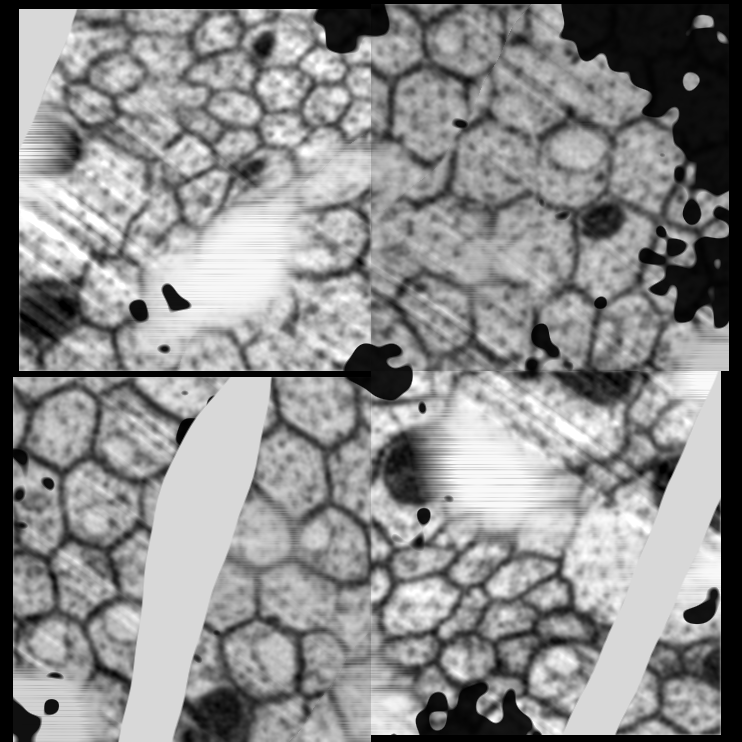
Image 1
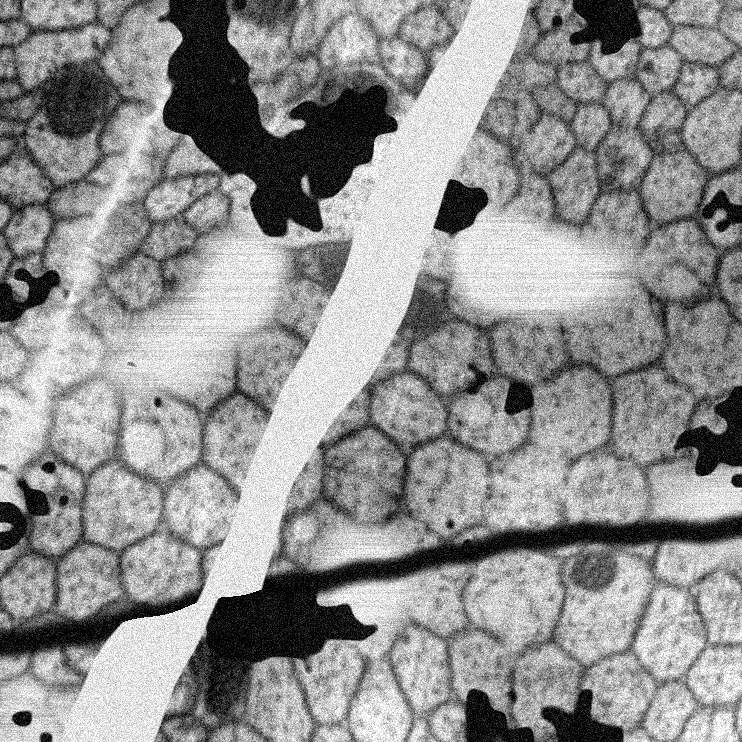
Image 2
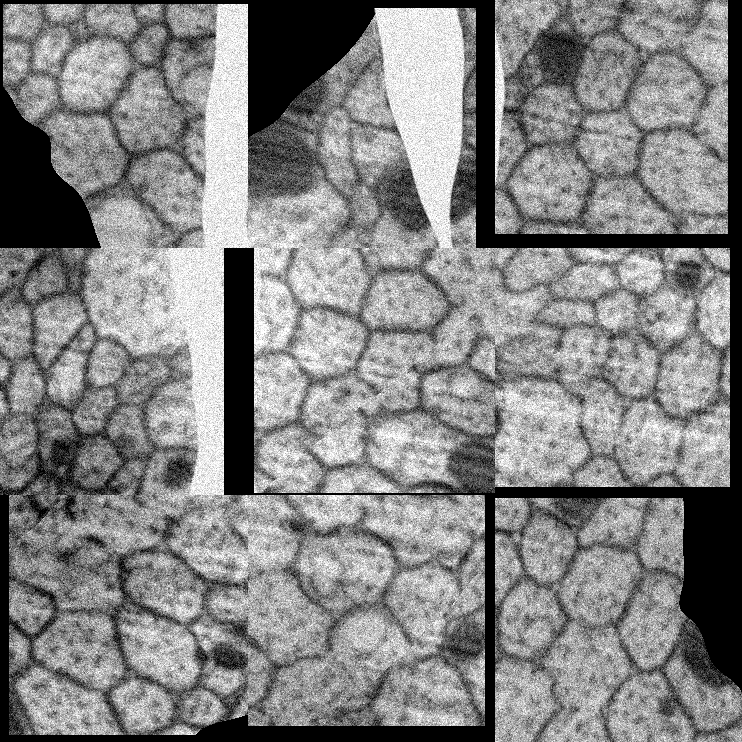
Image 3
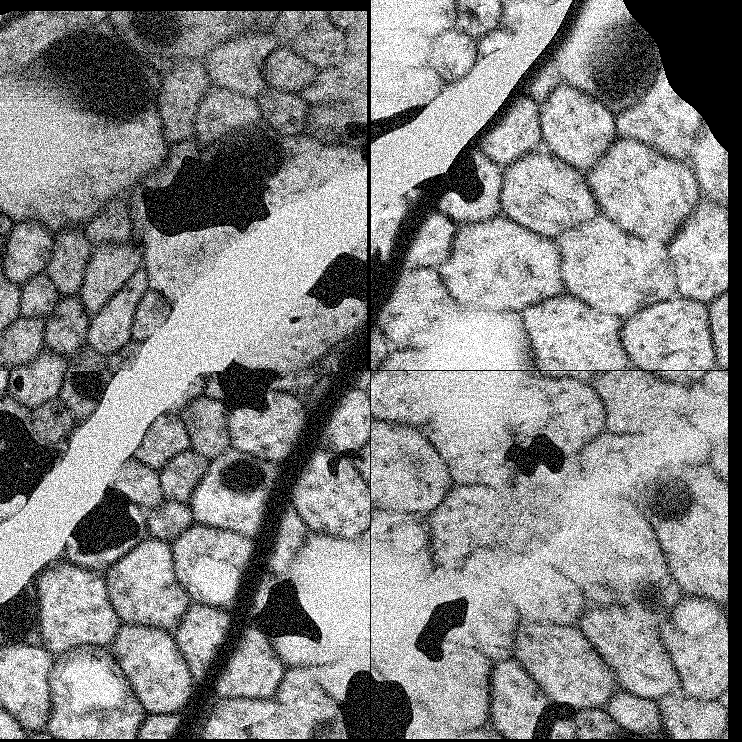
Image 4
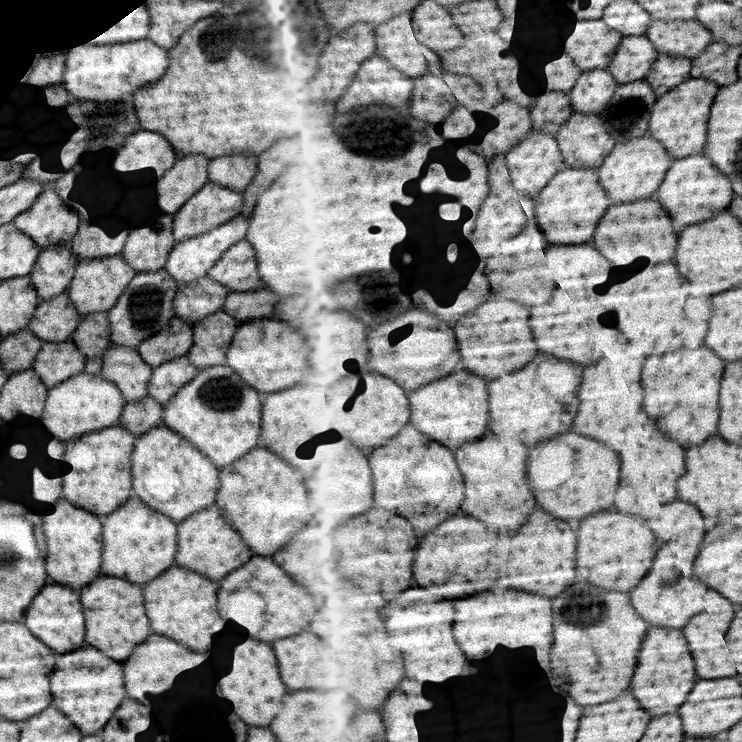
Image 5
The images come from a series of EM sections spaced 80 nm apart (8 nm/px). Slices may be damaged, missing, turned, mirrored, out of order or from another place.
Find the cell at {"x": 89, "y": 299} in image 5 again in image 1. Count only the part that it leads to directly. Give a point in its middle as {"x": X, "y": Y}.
{"x": 413, "y": 608}

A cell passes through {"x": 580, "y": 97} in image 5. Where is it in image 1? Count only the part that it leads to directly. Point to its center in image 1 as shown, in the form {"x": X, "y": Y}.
{"x": 284, "y": 129}

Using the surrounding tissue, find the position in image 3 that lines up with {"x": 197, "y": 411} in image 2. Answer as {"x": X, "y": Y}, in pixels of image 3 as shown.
{"x": 275, "y": 270}

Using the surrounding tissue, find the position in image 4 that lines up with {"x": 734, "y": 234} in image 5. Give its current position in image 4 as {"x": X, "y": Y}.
{"x": 642, "y": 165}

